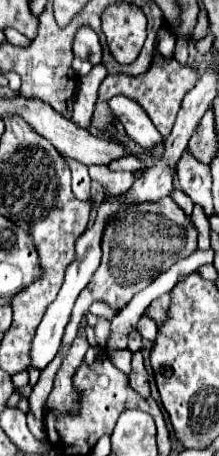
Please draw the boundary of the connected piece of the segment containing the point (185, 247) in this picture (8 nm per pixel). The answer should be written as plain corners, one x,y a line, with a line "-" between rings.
165,197
157,203
135,205
129,209
129,213
131,215
115,215
113,227
111,227
111,221
107,223
103,243
101,243
101,249
103,249
101,265
95,271
89,285
81,291
81,295
73,307
71,321
65,329
65,335
63,335
63,341
61,341
61,347
59,347
55,359
49,363
49,367
45,367
45,371
41,371
41,377
39,377
37,385
33,387
33,393
29,395
29,413
33,413
33,417
37,417
37,419
45,417
45,411
47,411
45,401
51,393
53,379
57,375
57,367
61,367
65,347
69,347
69,343
77,337
77,325
81,323
83,315
89,311
91,303
101,301
107,307
111,307
113,313
119,313
139,291
143,291
147,285
151,285
151,281
159,273
169,269
175,261
189,257
191,253
197,251
199,231
191,223
187,213
171,197

